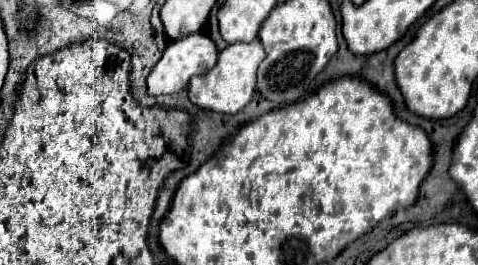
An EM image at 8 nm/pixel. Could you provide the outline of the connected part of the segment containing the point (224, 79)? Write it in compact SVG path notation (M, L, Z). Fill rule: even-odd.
M259 41L227 45L219 53L217 65L209 73L191 77L191 81L189 81L191 103L195 103L203 109L211 109L217 113L229 113L229 115L241 111L251 101L251 97L255 93L255 85L257 85L255 73L257 73L257 67L263 59L265 59L265 51L263 51Z

